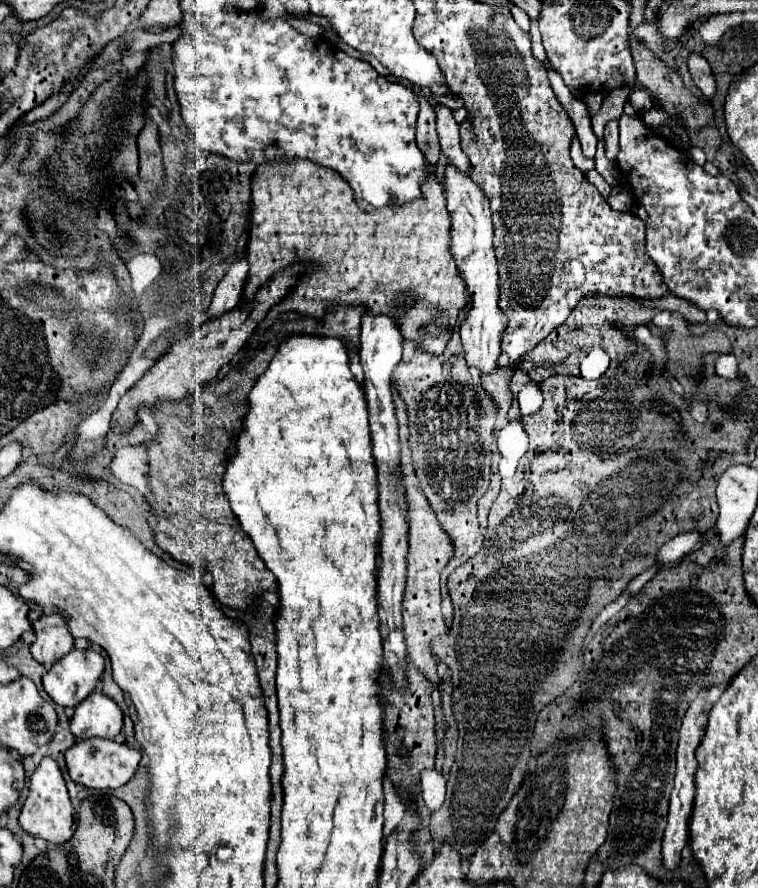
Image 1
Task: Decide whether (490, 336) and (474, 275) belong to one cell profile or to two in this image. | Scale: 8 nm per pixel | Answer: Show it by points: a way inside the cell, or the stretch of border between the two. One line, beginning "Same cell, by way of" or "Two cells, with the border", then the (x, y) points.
Same cell, by way of (489, 304)

